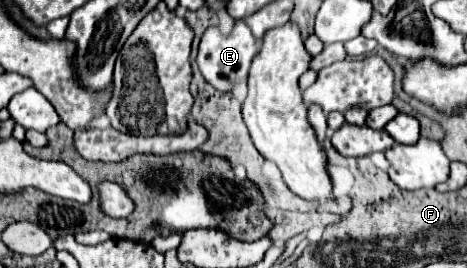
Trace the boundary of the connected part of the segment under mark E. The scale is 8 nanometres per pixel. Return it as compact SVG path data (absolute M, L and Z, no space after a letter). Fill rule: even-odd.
M236 20L236 26L230 32L230 36L224 36L218 28L208 28L204 32L202 42L200 42L200 50L198 50L198 68L204 76L204 80L208 84L212 84L216 90L232 92L238 84L246 82L250 62L256 54L258 54L256 38L252 36L250 28L242 20Z

